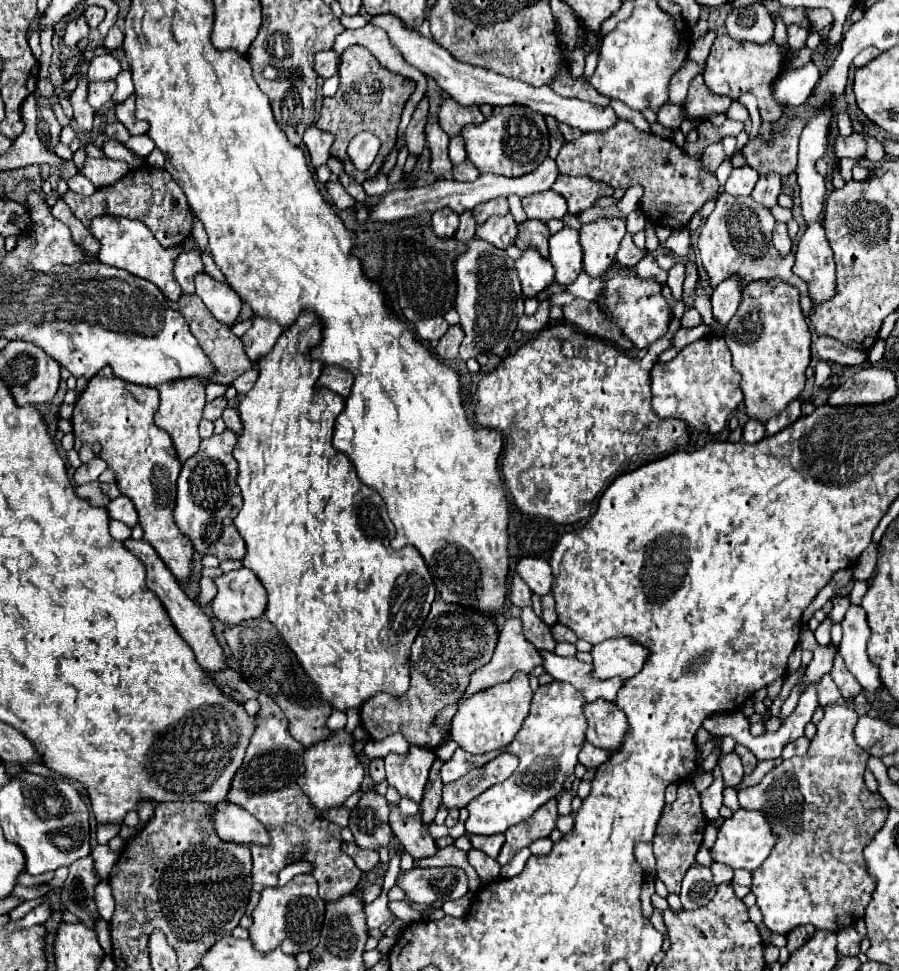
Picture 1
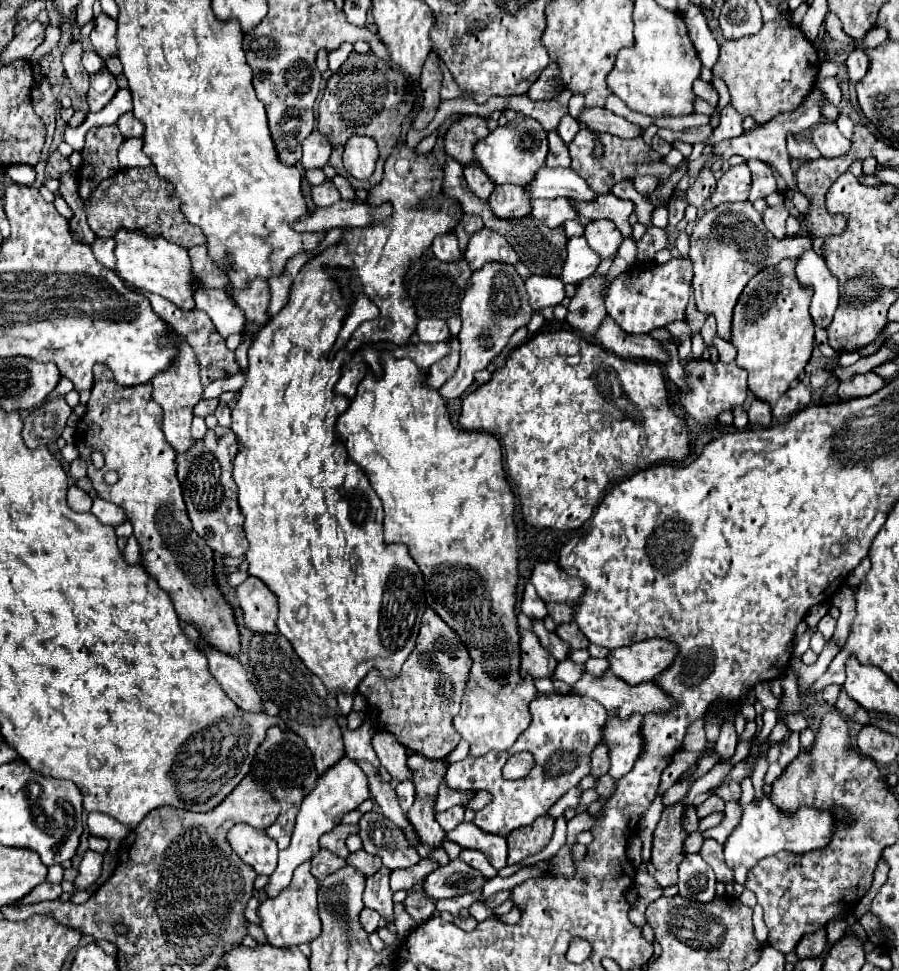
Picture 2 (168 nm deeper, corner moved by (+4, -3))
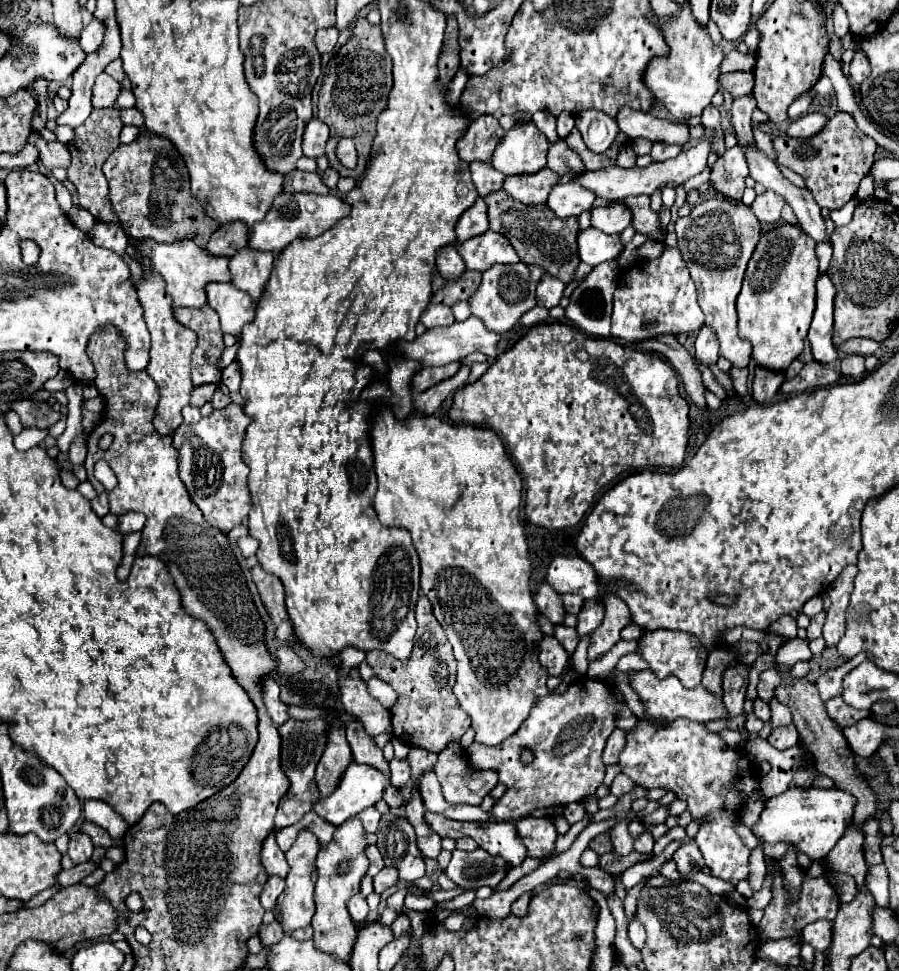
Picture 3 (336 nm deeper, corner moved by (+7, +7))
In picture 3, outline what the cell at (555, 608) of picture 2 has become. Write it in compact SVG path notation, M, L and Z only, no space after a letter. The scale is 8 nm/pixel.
M562 595L562 603L564 603L566 613L574 613L576 615L580 611L584 599L580 595Z

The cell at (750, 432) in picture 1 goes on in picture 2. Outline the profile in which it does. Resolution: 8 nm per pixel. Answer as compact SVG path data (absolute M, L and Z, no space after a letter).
M755 399L749 409L749 425L751 427L767 427L771 421L773 421L771 405L763 403L761 399Z

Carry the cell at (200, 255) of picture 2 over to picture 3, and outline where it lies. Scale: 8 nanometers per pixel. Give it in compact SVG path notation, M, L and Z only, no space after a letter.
M236 221L218 227L218 231L214 231L214 235L210 237L206 251L214 257L232 257L246 245L248 245L248 229L244 223Z

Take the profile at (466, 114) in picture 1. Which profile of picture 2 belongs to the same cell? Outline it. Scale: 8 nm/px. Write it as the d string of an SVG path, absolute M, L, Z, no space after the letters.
M463 115L445 135L445 151L449 157L459 161L463 167L475 163L473 147L477 141L489 135L487 121L479 115Z

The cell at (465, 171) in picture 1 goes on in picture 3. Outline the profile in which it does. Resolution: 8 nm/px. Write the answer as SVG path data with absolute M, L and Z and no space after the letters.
M472 161L472 163L470 163L470 173L472 173L472 183L476 185L476 191L480 193L480 197L488 195L490 191L502 189L504 173L496 171L490 163Z

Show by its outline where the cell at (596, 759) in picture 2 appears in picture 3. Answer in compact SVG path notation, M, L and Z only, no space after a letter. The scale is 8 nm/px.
M614 729L612 735L608 737L606 747L604 747L604 753L602 753L602 761L604 761L604 765L618 763L618 755L620 755L624 743L626 743L626 731L622 731L622 729Z

